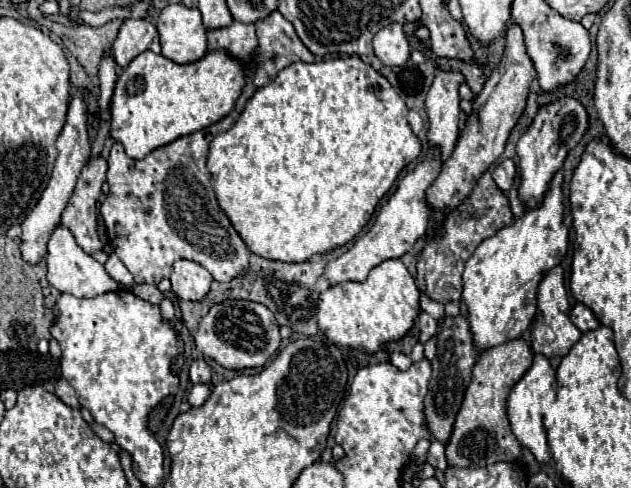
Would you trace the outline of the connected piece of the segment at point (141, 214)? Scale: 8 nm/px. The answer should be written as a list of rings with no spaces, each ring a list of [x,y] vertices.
[[[228,115],[206,129],[178,137],[176,141],[150,151],[144,159],[130,159],[120,143],[112,145],[112,151],[108,155],[110,193],[106,195],[100,213],[108,229],[110,245],[114,245],[116,255],[134,275],[136,283],[142,281],[160,283],[160,279],[170,277],[170,269],[176,259],[190,259],[200,263],[210,271],[210,275],[216,281],[230,281],[232,277],[242,275],[248,269],[248,255],[250,255],[248,247],[232,227],[230,219],[218,207],[218,201],[210,185],[210,173],[206,169],[206,155],[210,141],[214,139],[216,133],[228,131],[232,125],[234,117]]]

